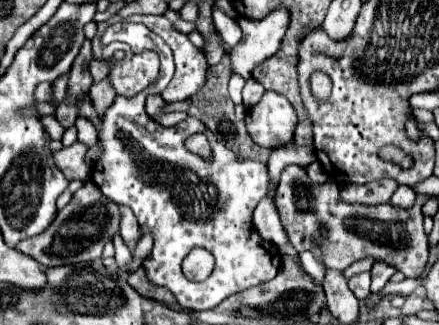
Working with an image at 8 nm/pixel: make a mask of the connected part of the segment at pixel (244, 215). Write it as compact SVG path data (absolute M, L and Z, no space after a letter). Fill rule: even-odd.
M114 23L102 35L104 45L120 39L128 43L132 51L155 51L160 59L159 76L150 89L132 99L118 95L104 115L96 113L90 95L76 99L78 117L94 123L102 147L102 155L92 167L92 181L106 197L134 211L142 233L154 235L154 249L144 263L148 279L170 289L184 309L212 309L230 295L274 279L280 271L278 253L268 253L264 239L252 225L252 213L258 201L268 195L270 179L266 165L236 157L194 117L174 127L156 123L146 113L144 101L148 95L160 94L170 83L175 72L173 53L160 36L140 23ZM194 133L206 133L214 151L210 163L184 147L184 139ZM194 247L204 247L216 259L216 269L200 283L188 281L182 273L182 259Z

